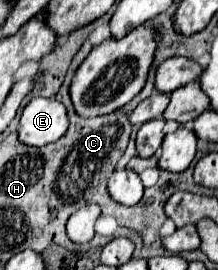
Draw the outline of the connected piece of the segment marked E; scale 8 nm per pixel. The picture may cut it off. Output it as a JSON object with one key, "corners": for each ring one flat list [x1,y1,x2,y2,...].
{"corners":[[32,98,22,110,18,140,42,148,56,142,68,130,66,108,56,98]]}

